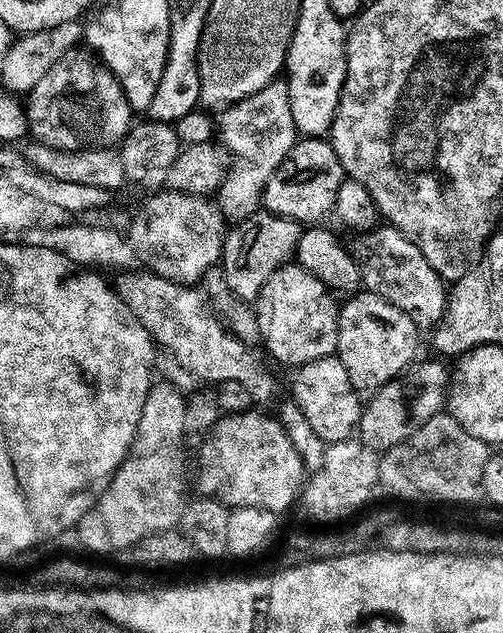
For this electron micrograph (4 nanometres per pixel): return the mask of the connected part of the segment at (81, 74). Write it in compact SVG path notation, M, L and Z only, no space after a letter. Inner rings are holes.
M64 59L56 60L52 65L50 71L35 84L34 89L29 94L29 100L25 105L25 121L29 126L29 133L31 133L36 142L40 145L48 145L54 149L64 149L65 151L77 151L78 149L110 149L118 146L123 138L127 136L127 132L131 130L133 124L133 110L131 104L127 102L127 97L123 94L123 86L119 84L118 77L103 64L102 60L94 59L95 61L83 61L78 65L75 61L63 61Z

